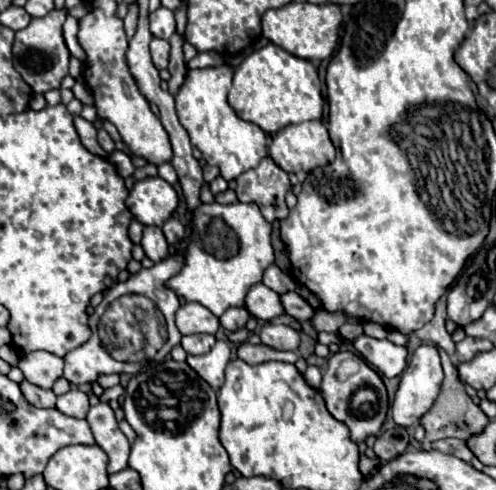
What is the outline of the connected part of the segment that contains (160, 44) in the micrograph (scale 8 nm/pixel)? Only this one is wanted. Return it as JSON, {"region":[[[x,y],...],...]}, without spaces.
{"region":[[[152,38],[150,42],[150,54],[152,54],[152,62],[158,70],[168,68],[168,54],[170,54],[170,44],[166,40],[160,38]]]}

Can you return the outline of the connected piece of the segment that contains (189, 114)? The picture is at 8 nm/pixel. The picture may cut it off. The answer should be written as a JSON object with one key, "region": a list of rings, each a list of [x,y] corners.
{"region":[[[228,64],[188,70],[186,82],[176,94],[176,112],[180,124],[186,128],[192,140],[192,146],[202,152],[208,164],[220,168],[220,174],[226,182],[238,178],[250,168],[256,168],[256,164],[268,154],[264,130],[252,122],[238,118],[226,100],[226,92],[232,86],[232,76],[234,72]]]}

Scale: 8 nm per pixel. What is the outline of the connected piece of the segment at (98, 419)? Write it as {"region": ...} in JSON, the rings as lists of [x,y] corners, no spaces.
{"region":[[[100,402],[98,406],[92,406],[88,410],[88,416],[86,416],[92,432],[94,432],[94,438],[96,438],[96,444],[108,454],[110,458],[110,464],[108,464],[108,472],[114,474],[114,472],[120,472],[126,468],[126,460],[128,460],[128,454],[130,454],[130,442],[128,438],[120,432],[118,428],[118,420],[114,416],[114,410],[106,404],[106,402]]]}

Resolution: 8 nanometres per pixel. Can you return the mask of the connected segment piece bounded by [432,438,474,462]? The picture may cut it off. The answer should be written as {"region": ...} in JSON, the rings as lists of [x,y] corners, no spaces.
{"region":[[[444,438],[444,440],[438,440],[432,444],[434,450],[438,452],[444,452],[444,454],[452,454],[464,462],[470,462],[474,456],[472,456],[472,450],[466,446],[464,440],[458,440],[458,438]]]}

